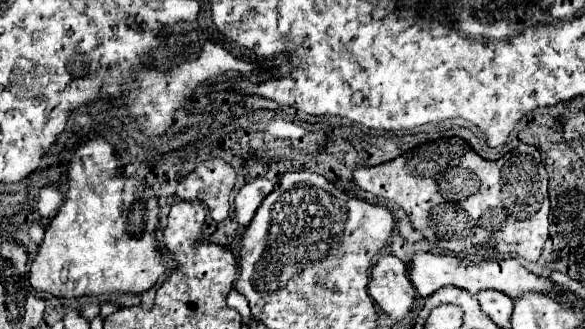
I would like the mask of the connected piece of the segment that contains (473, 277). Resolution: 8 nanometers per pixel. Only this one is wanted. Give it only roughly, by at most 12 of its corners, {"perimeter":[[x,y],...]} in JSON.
{"perimeter":[[416,253],[408,269],[422,297],[448,285],[520,299],[568,293],[516,259],[470,263]]}

